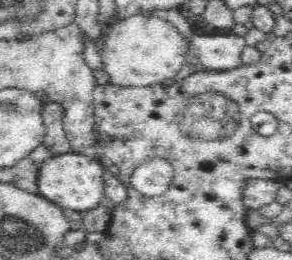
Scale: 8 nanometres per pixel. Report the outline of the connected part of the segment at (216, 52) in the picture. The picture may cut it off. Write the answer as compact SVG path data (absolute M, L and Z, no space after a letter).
M194 35L190 49L198 62L214 70L232 70L240 66L246 39L237 35Z

